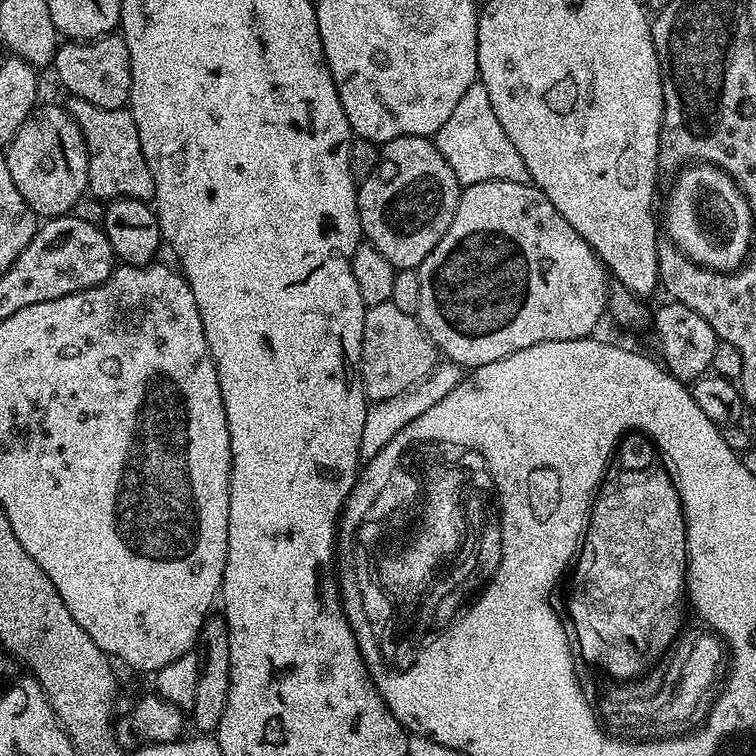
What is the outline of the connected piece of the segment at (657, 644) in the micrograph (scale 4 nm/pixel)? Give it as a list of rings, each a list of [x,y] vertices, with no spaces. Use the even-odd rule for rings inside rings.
[[[624,448],[620,452],[616,468],[608,476],[612,484],[604,488],[608,496],[600,500],[600,508],[590,509],[588,527],[570,572],[572,589],[568,592],[566,620],[574,633],[575,647],[588,660],[596,660],[608,672],[616,672],[616,676],[640,672],[672,640],[672,632],[678,627],[680,591],[686,587],[688,575],[688,544],[680,495],[664,468],[668,468],[667,458],[660,464],[656,452],[648,452],[648,448]]]

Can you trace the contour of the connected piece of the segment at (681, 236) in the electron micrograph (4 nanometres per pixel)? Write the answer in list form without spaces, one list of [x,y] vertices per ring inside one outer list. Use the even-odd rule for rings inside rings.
[[[699,162],[689,163],[681,167],[675,173],[676,181],[668,188],[668,197],[663,197],[664,216],[662,212],[662,228],[666,231],[667,239],[673,240],[676,249],[701,268],[713,272],[734,272],[748,258],[748,253],[753,251],[752,244],[752,220],[754,213],[746,202],[742,190],[735,180],[731,180],[721,168],[715,168],[712,164]]]

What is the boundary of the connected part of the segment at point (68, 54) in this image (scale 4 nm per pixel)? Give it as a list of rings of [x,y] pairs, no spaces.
[[[109,34],[98,40],[64,42],[57,47],[54,69],[69,97],[77,96],[94,106],[122,108],[132,89],[130,54],[123,35]]]

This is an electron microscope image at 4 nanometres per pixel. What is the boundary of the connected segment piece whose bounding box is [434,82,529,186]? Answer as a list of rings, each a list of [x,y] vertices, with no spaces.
[[[479,82],[472,84],[470,90],[462,94],[450,118],[446,118],[436,132],[434,143],[442,158],[450,162],[450,170],[454,170],[462,186],[491,180],[529,183],[526,162],[522,162],[522,154],[514,150],[514,142],[506,138],[506,130],[502,130],[498,114],[494,114],[494,106],[490,106],[490,94],[486,94],[486,86]]]

